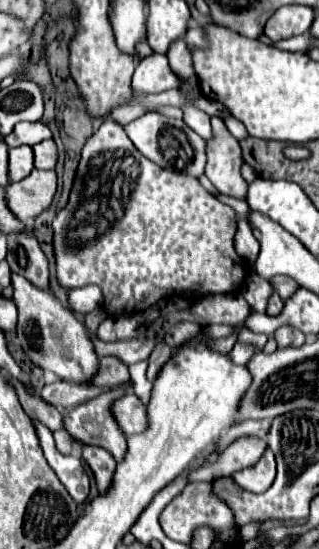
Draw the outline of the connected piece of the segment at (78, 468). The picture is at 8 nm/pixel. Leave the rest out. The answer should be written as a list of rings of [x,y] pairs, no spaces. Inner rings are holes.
[[[35,421],[35,427],[37,427],[37,435],[41,439],[45,457],[49,461],[49,465],[53,467],[53,471],[57,473],[59,481],[67,487],[69,495],[77,503],[87,503],[87,499],[89,499],[89,475],[85,471],[83,461],[79,457],[59,453],[55,449],[53,435],[51,435],[51,431],[45,425],[41,425],[39,421]]]

